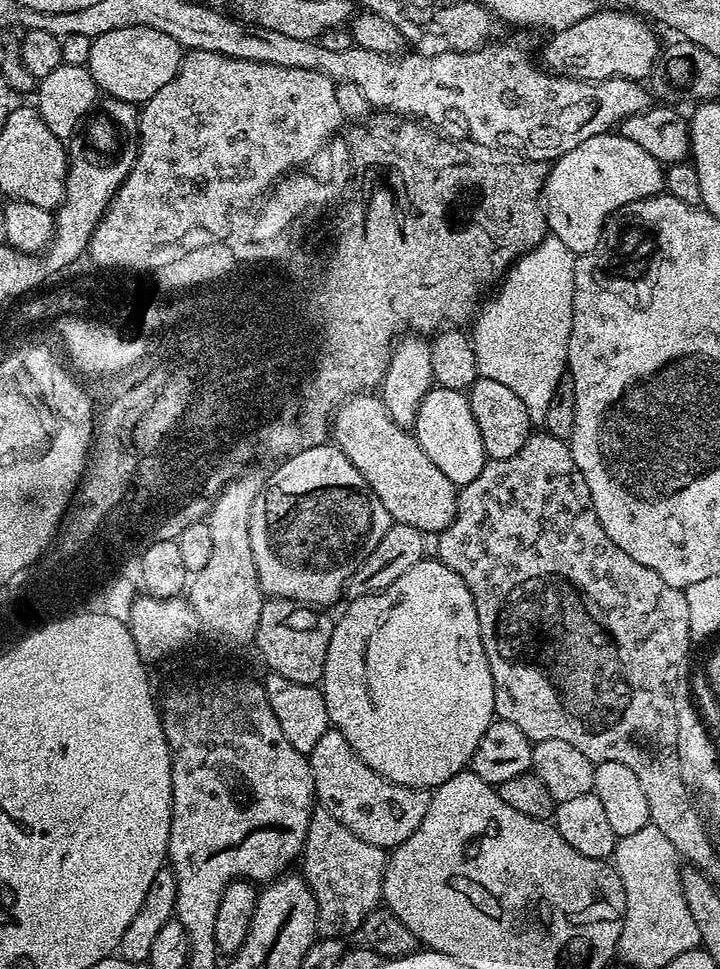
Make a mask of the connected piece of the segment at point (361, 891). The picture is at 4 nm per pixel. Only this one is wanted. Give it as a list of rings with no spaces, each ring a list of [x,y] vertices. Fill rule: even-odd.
[[[313,807],[310,826],[304,839],[304,881],[312,888],[317,904],[316,930],[321,937],[339,937],[359,933],[362,922],[381,903],[384,868],[389,853],[370,842],[362,842],[334,814]]]

